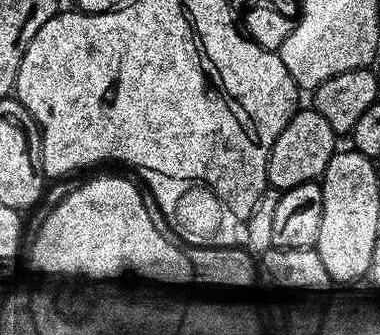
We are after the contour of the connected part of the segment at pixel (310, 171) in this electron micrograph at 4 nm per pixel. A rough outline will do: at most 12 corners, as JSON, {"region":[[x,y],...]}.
{"region":[[316,113],[288,118],[268,156],[283,191],[323,178],[338,135]]}

